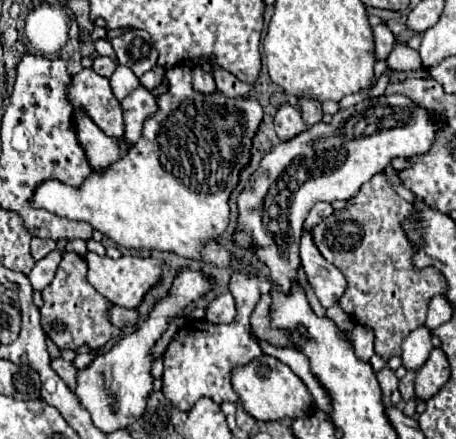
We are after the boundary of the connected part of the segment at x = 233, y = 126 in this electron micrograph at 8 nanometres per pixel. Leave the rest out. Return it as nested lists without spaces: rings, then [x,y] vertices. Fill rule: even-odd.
[[[173,66],[173,68],[167,68],[165,70],[165,76],[163,76],[163,84],[167,84],[167,92],[155,96],[155,102],[157,102],[157,112],[151,114],[145,124],[143,124],[143,134],[141,138],[137,140],[137,144],[127,152],[127,156],[123,156],[121,160],[117,160],[115,164],[111,164],[103,174],[97,174],[93,172],[93,176],[89,180],[85,180],[85,184],[81,188],[69,188],[67,184],[61,184],[57,180],[47,180],[45,184],[41,184],[41,188],[37,188],[37,192],[33,194],[33,206],[37,208],[45,208],[61,218],[69,218],[69,220],[83,220],[83,222],[89,222],[95,230],[107,234],[115,244],[119,246],[125,246],[125,248],[133,248],[133,250],[165,250],[165,252],[173,252],[177,256],[183,256],[183,258],[191,258],[191,260],[201,260],[201,262],[207,262],[207,264],[213,264],[217,268],[237,268],[237,270],[243,270],[249,266],[249,262],[245,260],[239,260],[239,258],[233,258],[233,254],[223,248],[219,244],[219,236],[227,230],[227,224],[229,224],[229,216],[231,216],[231,210],[229,210],[229,196],[231,192],[237,188],[239,184],[239,174],[241,170],[249,164],[251,160],[251,148],[253,148],[253,136],[257,134],[259,130],[259,124],[263,122],[263,108],[261,104],[255,100],[255,98],[229,98],[225,96],[221,90],[215,90],[213,94],[201,94],[193,88],[191,84],[191,70],[187,66]],[[207,110],[219,114],[217,118],[209,118]]]

